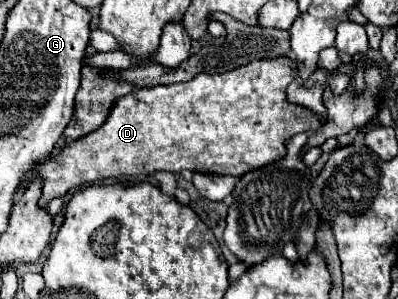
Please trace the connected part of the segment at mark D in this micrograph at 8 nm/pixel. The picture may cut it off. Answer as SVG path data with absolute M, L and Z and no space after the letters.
M287 57L261 59L261 63L249 63L245 67L237 67L223 75L201 73L187 83L157 85L151 89L133 89L129 95L113 103L109 117L97 131L65 145L55 157L47 157L43 163L37 163L35 167L31 167L29 175L25 175L25 183L31 179L41 179L43 195L39 199L39 207L47 207L51 199L63 197L73 187L107 179L107 177L119 177L119 175L137 177L141 173L153 175L157 171L171 171L171 173L199 171L205 175L241 177L243 173L249 173L257 167L263 167L271 161L281 159L281 155L285 155L285 141L297 133L313 131L311 147L319 147L329 137L337 137L337 135L349 133L351 129L365 127L377 115L377 109L379 109L377 95L365 97L363 93L357 97L351 91L345 91L341 95L333 95L331 91L325 91L323 103L327 107L327 123L321 127L319 117L313 111L301 105L287 103L285 99L285 87L295 79L297 75L295 69L297 65Z

